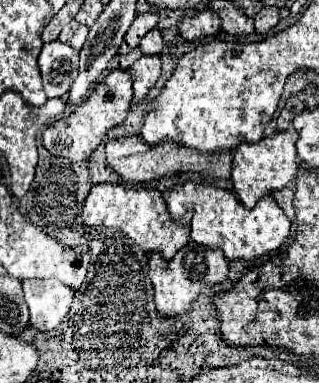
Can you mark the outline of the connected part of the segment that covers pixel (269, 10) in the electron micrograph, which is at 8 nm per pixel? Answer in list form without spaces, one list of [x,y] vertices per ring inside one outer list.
[[[262,7],[258,15],[254,15],[256,21],[256,33],[268,33],[280,19],[280,9],[278,7]]]

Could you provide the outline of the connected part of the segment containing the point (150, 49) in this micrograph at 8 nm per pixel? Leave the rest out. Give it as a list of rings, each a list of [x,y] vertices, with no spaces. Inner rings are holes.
[[[154,27],[154,31],[148,31],[146,37],[142,37],[140,41],[140,51],[144,55],[158,55],[164,47],[164,41],[162,41],[162,35],[160,35],[160,29]]]

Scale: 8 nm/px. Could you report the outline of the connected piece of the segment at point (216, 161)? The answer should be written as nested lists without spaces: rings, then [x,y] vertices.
[[[130,135],[130,137],[118,137],[118,139],[108,139],[106,143],[106,157],[112,169],[126,181],[126,183],[146,183],[160,179],[164,175],[176,175],[184,171],[194,171],[194,173],[204,173],[204,175],[214,175],[220,179],[230,177],[232,171],[232,151],[222,151],[222,153],[204,153],[204,151],[194,151],[190,147],[182,147],[170,141],[162,141],[154,147],[142,141],[140,135]]]

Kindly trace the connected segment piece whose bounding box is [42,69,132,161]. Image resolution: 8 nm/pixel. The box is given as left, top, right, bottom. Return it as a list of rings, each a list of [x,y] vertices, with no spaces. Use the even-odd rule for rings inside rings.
[[[114,69],[96,85],[92,95],[86,101],[82,101],[74,113],[56,121],[54,125],[48,125],[48,131],[42,133],[42,143],[48,151],[52,151],[52,155],[66,157],[70,161],[84,161],[92,155],[94,147],[100,145],[106,131],[114,125],[120,125],[126,119],[130,103],[132,103],[132,79],[126,71]],[[110,85],[114,85],[114,87],[110,87]],[[50,131],[54,131],[54,133],[50,133]]]

